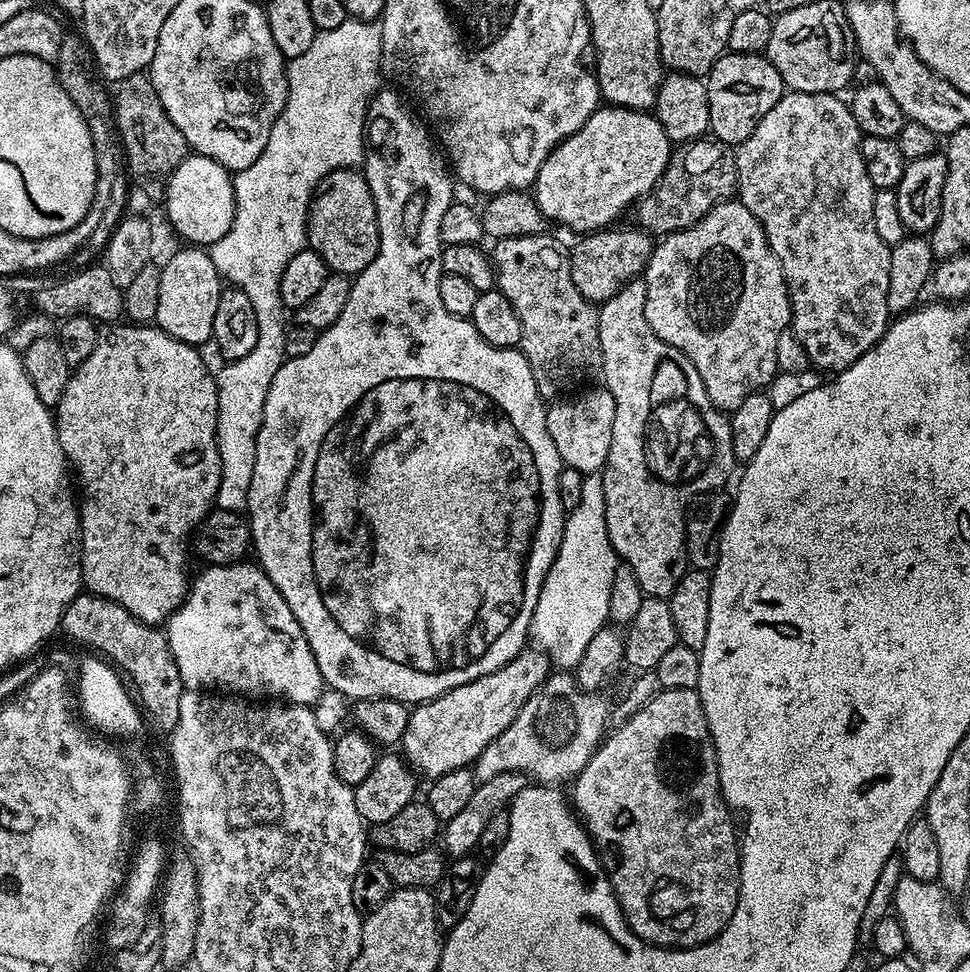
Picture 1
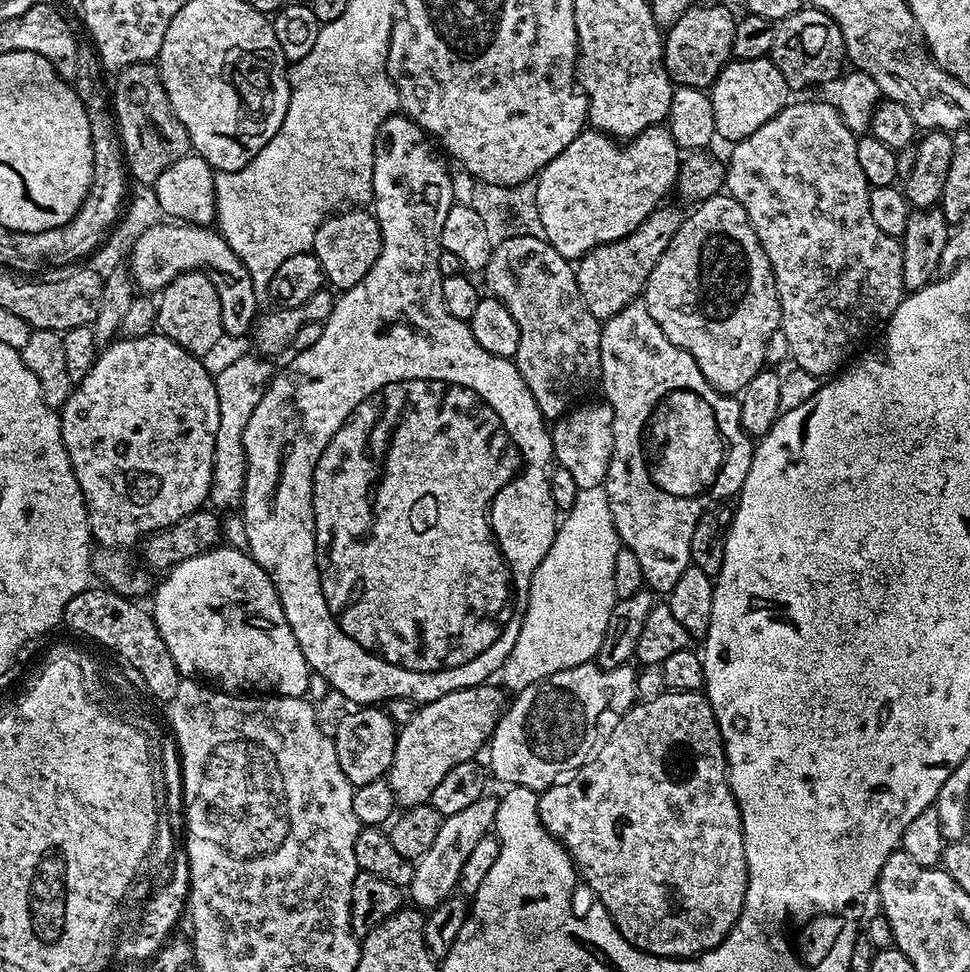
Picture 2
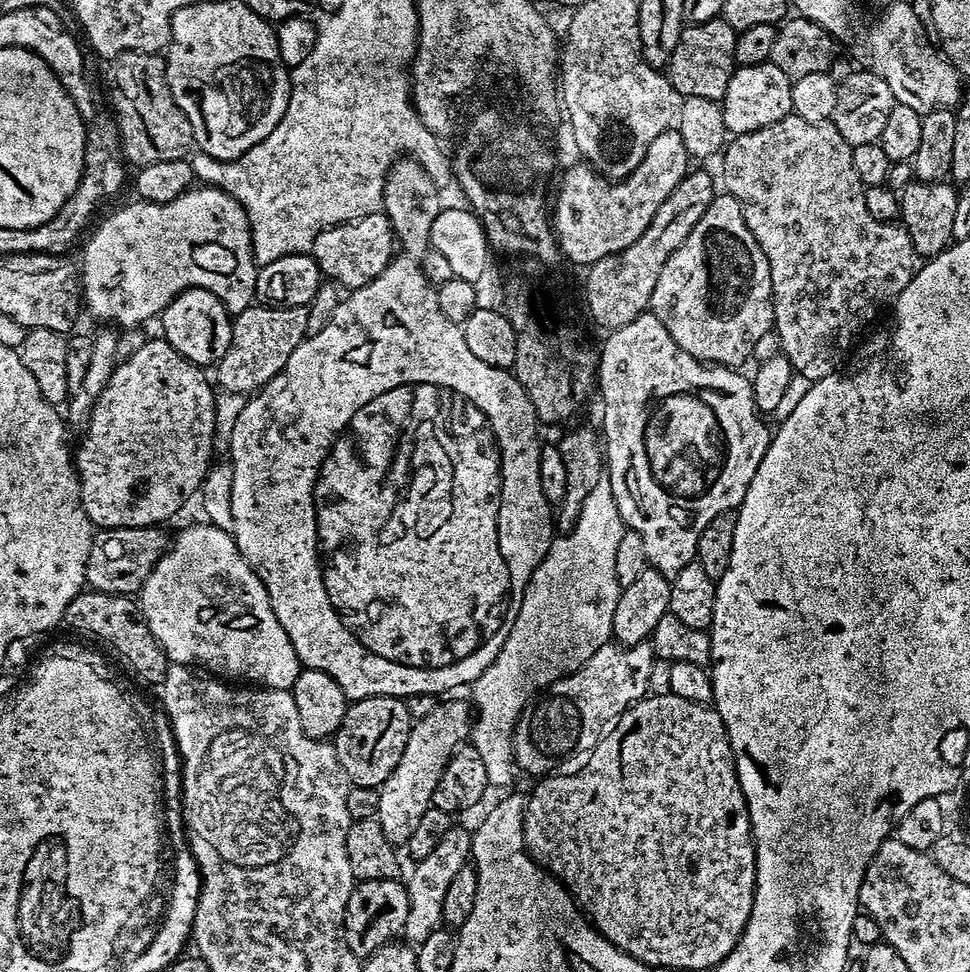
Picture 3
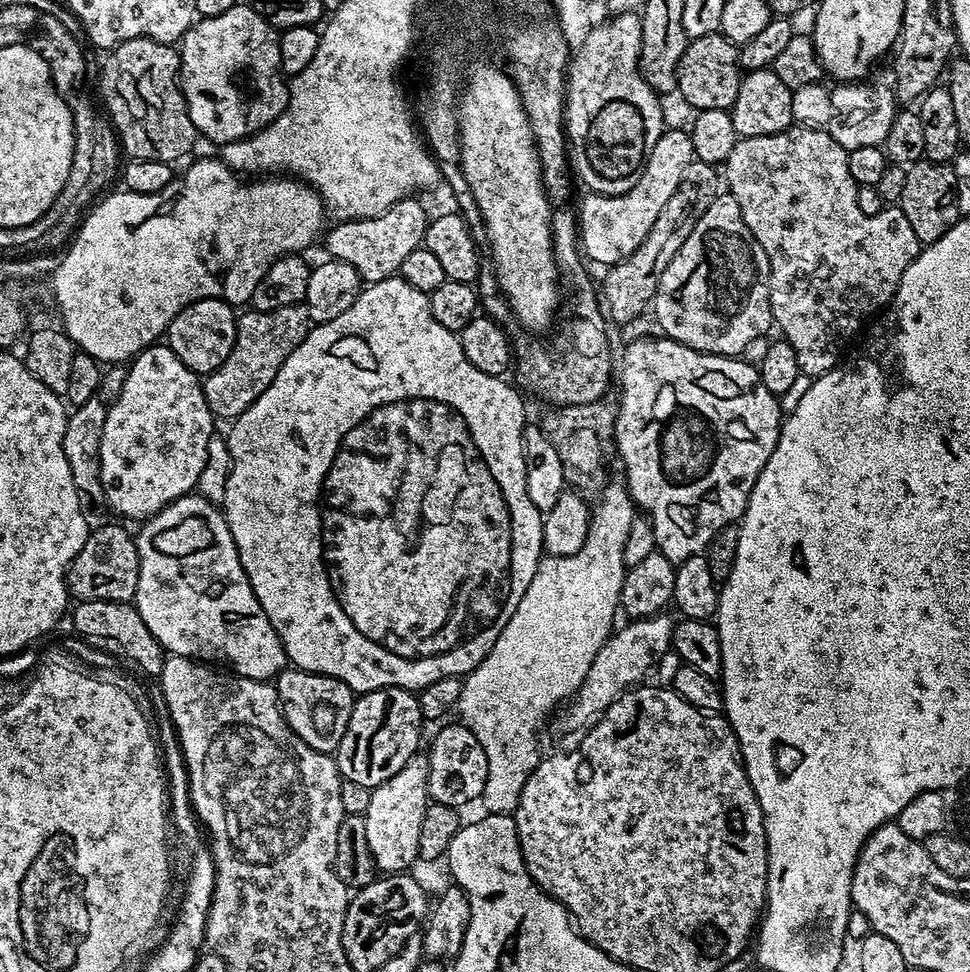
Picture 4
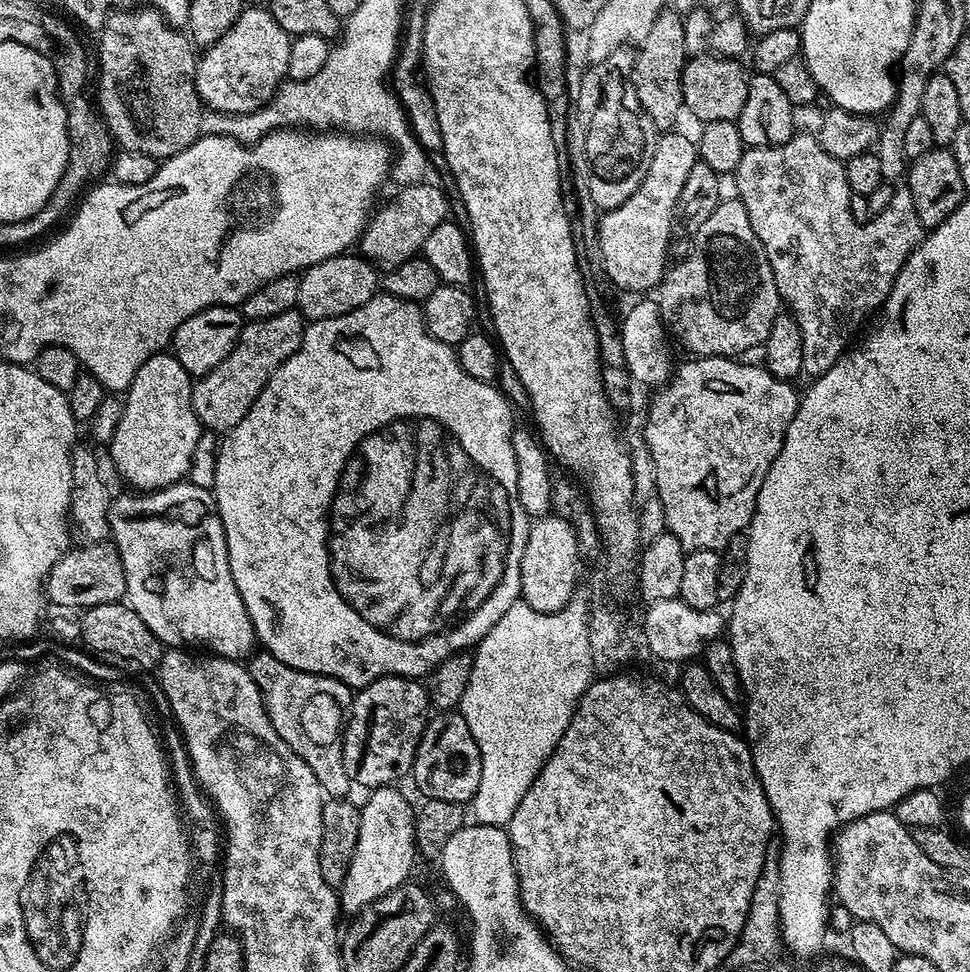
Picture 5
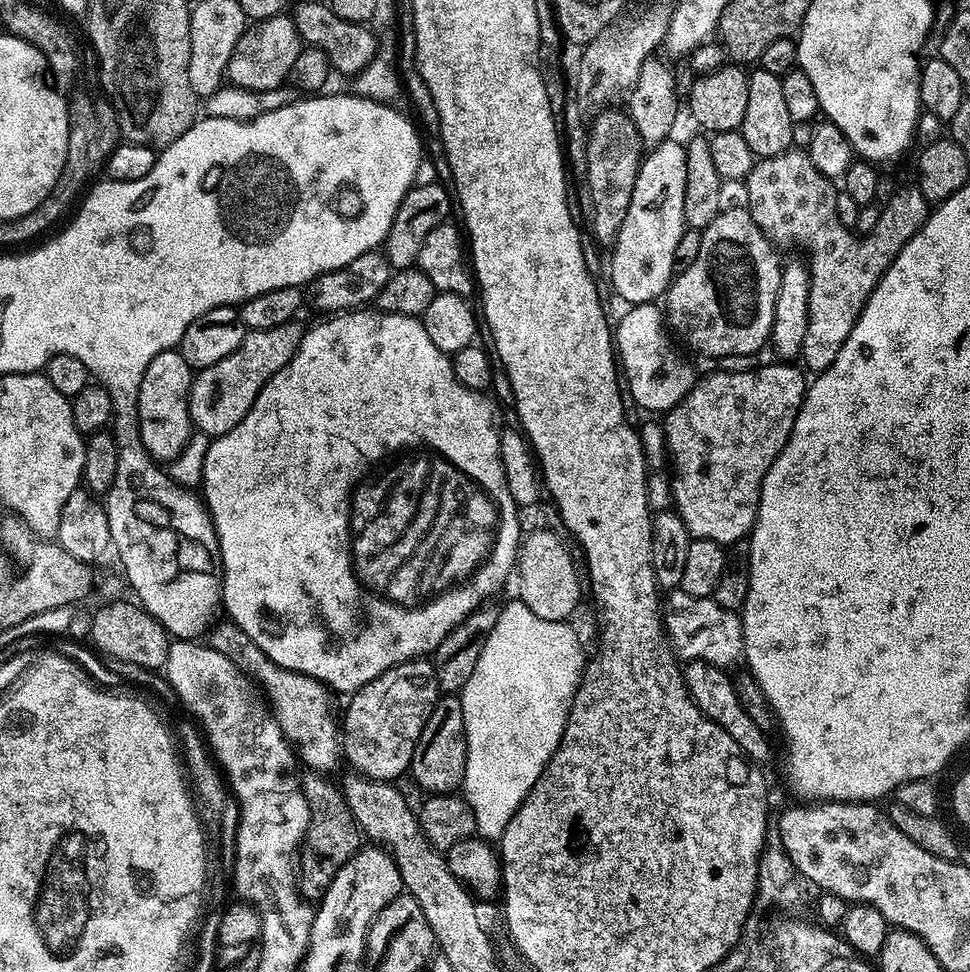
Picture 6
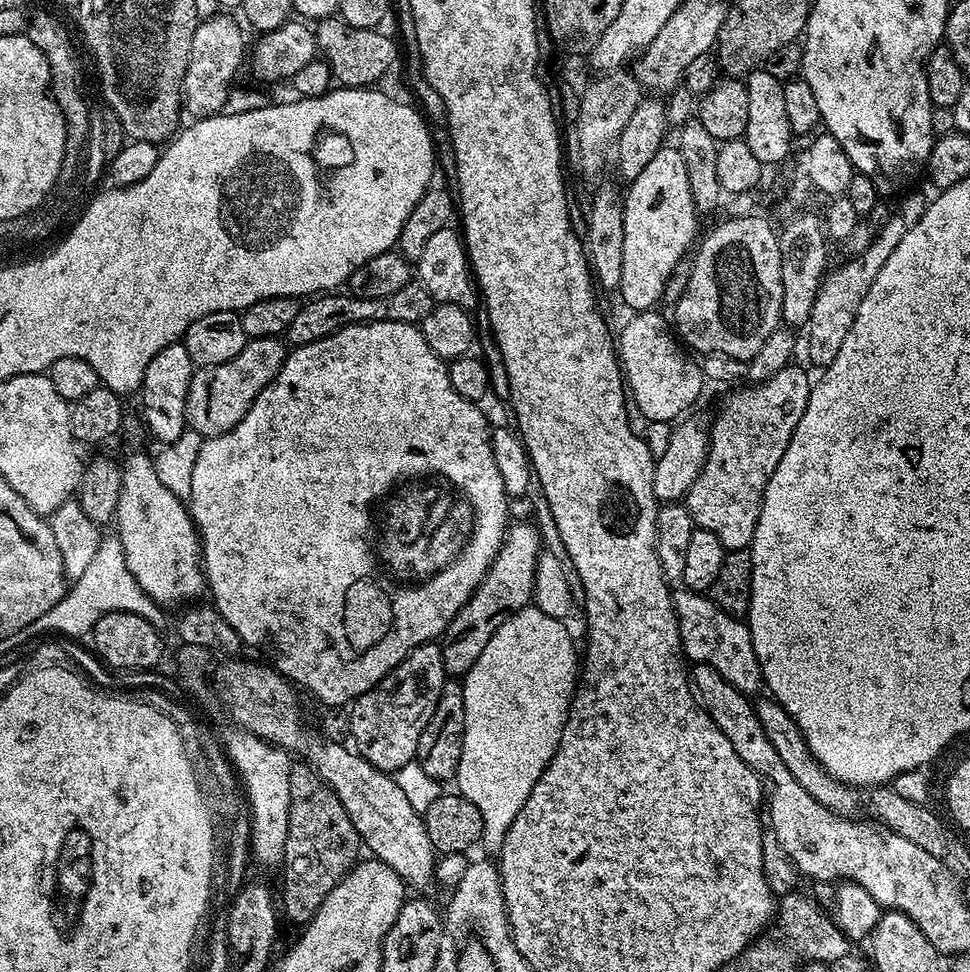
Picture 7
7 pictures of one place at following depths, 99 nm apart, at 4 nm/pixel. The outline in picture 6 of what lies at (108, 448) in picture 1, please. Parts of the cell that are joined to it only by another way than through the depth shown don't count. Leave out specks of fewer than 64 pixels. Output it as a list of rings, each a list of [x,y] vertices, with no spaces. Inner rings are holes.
[[[178,350],[158,354],[154,362],[146,366],[146,374],[142,374],[142,386],[138,390],[140,437],[146,450],[157,462],[175,460],[192,437],[194,425],[188,413],[188,395],[193,379],[193,368],[185,362]]]

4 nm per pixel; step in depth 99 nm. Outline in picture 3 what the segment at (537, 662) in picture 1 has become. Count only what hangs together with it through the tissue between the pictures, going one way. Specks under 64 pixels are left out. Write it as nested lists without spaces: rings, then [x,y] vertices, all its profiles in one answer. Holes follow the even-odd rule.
[[[467,699],[464,700],[438,702],[430,714],[413,723],[410,738],[406,738],[406,750],[402,750],[402,758],[398,758],[398,766],[394,766],[390,778],[380,785],[375,819],[379,820],[382,834],[386,834],[391,844],[407,845],[410,834],[414,834],[414,826],[418,826],[422,814],[432,807],[434,786],[438,786],[446,762],[450,762],[460,745],[469,739],[474,708]]]

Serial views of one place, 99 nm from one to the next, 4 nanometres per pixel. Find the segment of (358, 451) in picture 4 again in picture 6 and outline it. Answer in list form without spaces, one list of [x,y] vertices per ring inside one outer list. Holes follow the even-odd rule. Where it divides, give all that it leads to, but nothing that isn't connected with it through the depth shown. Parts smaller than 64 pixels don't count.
[[[439,454],[428,456],[408,456],[397,464],[392,464],[377,480],[369,479],[361,483],[352,494],[352,514],[350,517],[350,547],[352,550],[352,567],[363,587],[369,592],[394,604],[405,606],[419,606],[437,596],[441,592],[449,591],[461,582],[467,581],[476,569],[487,560],[492,551],[492,542],[496,539],[498,515],[496,516],[497,501],[493,500],[479,484],[472,481],[462,470],[458,470],[449,460]]]

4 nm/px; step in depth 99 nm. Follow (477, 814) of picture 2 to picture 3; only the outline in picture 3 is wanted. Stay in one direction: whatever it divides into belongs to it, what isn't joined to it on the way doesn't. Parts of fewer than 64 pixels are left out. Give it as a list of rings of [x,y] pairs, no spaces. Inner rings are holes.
[[[454,826],[446,830],[446,834],[434,846],[426,858],[415,861],[416,869],[412,872],[412,877],[406,880],[408,897],[410,898],[410,914],[406,914],[406,926],[402,936],[407,943],[415,946],[426,942],[429,934],[434,934],[434,930],[441,927],[442,904],[445,901],[446,890],[449,883],[453,881],[454,874],[461,870],[464,864],[469,863],[472,855],[472,832],[469,829]]]

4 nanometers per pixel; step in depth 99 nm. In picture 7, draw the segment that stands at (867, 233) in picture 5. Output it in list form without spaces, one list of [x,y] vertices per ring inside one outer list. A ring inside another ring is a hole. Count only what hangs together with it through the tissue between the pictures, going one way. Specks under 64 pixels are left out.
[[[909,191],[904,201],[896,208],[892,217],[888,216],[886,222],[881,224],[870,246],[870,250],[862,254],[845,259],[845,264],[840,264],[836,269],[825,275],[818,290],[818,298],[814,302],[812,319],[806,325],[808,332],[808,360],[816,367],[823,370],[830,367],[834,358],[838,358],[838,350],[842,350],[842,342],[846,342],[846,334],[850,334],[850,326],[854,326],[854,318],[858,318],[858,306],[862,306],[862,298],[870,294],[870,286],[874,286],[874,278],[878,278],[878,270],[886,266],[890,254],[898,250],[898,242],[910,234],[910,230],[922,218],[926,207],[926,199],[920,192]]]

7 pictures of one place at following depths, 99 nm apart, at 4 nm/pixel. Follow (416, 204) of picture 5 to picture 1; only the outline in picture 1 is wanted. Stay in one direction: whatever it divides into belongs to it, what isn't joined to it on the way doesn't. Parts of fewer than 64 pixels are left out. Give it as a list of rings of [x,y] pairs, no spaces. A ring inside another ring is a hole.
[[[335,168],[320,181],[308,208],[307,247],[318,253],[333,273],[355,277],[380,249],[380,227],[376,203],[363,171],[355,168]]]

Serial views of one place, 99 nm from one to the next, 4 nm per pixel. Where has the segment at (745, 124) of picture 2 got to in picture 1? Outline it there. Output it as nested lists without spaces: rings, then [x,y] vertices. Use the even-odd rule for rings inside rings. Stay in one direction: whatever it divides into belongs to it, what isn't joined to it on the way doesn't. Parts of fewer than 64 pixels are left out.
[[[728,52],[720,56],[718,62],[708,71],[706,77],[708,85],[708,105],[710,106],[711,135],[724,144],[738,146],[754,134],[758,122],[783,98],[785,86],[782,74],[774,70],[767,55],[738,54]]]

